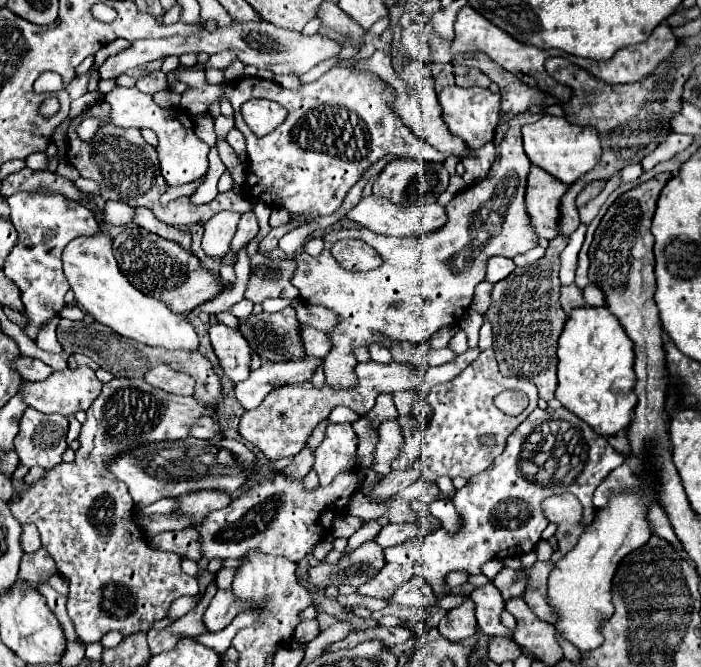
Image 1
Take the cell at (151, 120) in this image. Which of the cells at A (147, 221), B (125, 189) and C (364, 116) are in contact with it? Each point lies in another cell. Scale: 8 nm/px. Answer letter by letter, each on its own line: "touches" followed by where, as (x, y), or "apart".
A: apart
B: touches (99, 129)
C: touches (187, 112)

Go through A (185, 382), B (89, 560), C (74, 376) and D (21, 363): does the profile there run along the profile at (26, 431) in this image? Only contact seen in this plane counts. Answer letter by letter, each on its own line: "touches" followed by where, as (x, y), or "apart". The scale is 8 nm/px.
A: apart
B: touches (54, 466)
C: touches (47, 413)
D: apart

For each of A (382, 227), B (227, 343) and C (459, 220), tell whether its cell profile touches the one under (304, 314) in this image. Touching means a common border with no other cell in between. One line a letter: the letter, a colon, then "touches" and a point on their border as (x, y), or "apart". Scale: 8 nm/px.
A: apart
B: apart
C: touches (327, 308)

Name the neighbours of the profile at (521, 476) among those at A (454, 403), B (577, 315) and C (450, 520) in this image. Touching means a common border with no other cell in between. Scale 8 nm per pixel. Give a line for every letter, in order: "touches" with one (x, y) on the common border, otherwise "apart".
A: touches (505, 445)
B: touches (584, 422)
C: touches (458, 519)

